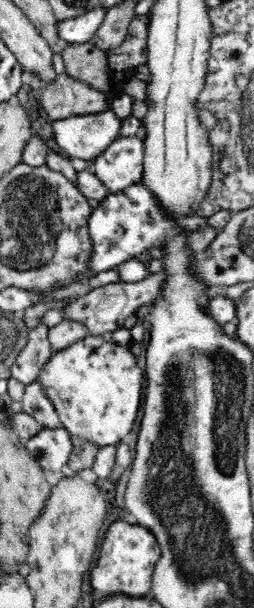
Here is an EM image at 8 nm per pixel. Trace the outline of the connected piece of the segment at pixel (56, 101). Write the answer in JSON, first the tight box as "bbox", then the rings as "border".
{"bbox":[39,74,112,121],"border":[[[67,74],[58,76],[55,83],[43,87],[39,101],[45,107],[47,115],[54,121],[112,110],[112,100],[109,95]]]}

